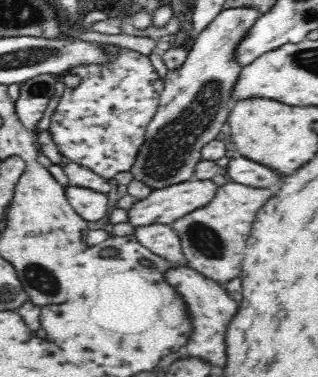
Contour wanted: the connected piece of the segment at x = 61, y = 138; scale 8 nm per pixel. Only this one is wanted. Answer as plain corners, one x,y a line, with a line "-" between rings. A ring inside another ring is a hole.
102,44
102,53
108,55
103,63
78,63
67,70
65,74
78,76
80,84
76,88
64,87
47,129
62,156
66,156
71,163
84,166
94,174
109,179
118,172
128,172
136,160
148,123
158,108
165,83
154,69
149,56
112,44

